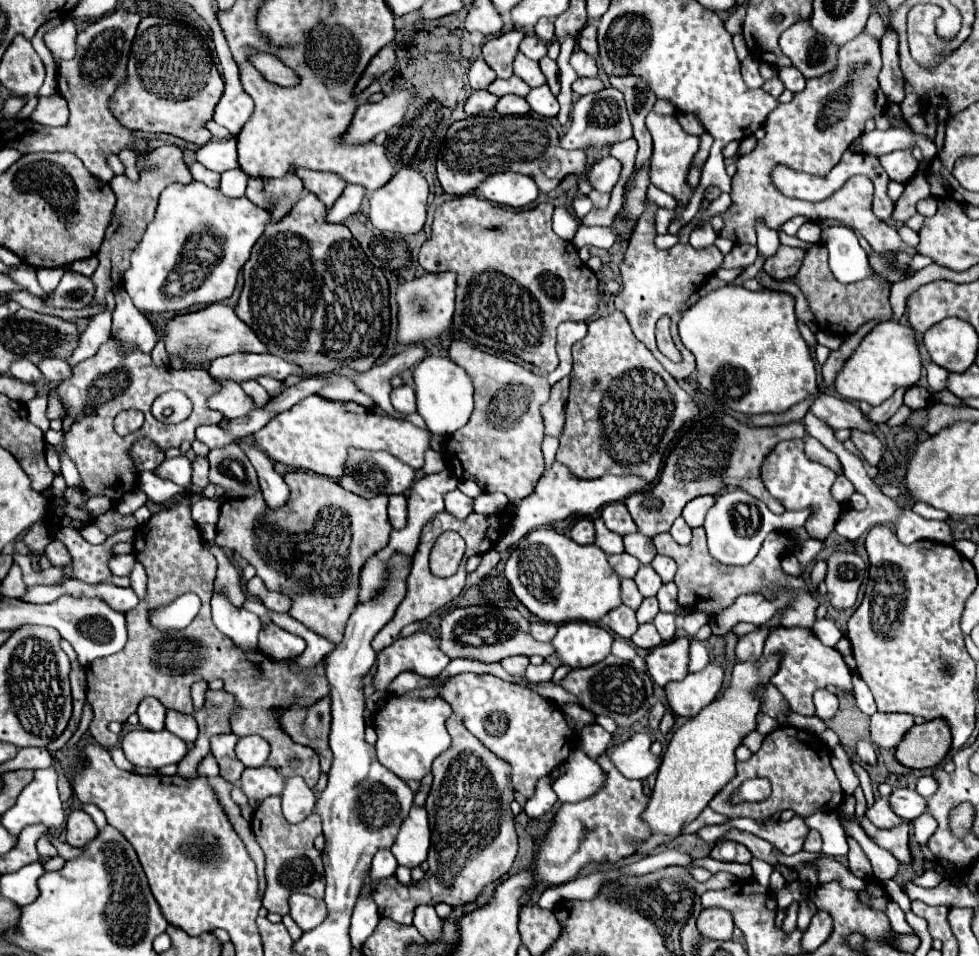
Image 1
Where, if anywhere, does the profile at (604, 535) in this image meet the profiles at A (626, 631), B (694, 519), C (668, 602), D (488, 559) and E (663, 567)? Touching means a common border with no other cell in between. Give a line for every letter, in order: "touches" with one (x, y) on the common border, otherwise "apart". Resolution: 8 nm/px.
A: apart
B: apart
C: apart
D: apart
E: apart

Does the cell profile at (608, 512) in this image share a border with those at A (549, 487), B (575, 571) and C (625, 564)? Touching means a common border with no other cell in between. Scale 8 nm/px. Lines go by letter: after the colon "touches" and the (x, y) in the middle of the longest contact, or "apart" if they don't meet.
A: touches (612, 502)
B: apart
C: apart

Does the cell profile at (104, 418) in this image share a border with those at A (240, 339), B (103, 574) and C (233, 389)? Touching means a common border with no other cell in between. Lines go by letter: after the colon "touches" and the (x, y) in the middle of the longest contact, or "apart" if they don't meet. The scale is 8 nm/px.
A: touches (196, 366)
B: touches (68, 526)
C: touches (210, 406)

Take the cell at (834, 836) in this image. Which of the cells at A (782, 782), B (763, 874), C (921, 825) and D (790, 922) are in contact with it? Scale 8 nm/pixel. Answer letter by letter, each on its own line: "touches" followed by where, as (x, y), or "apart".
A: touches (823, 811)
B: apart
C: apart
D: apart

